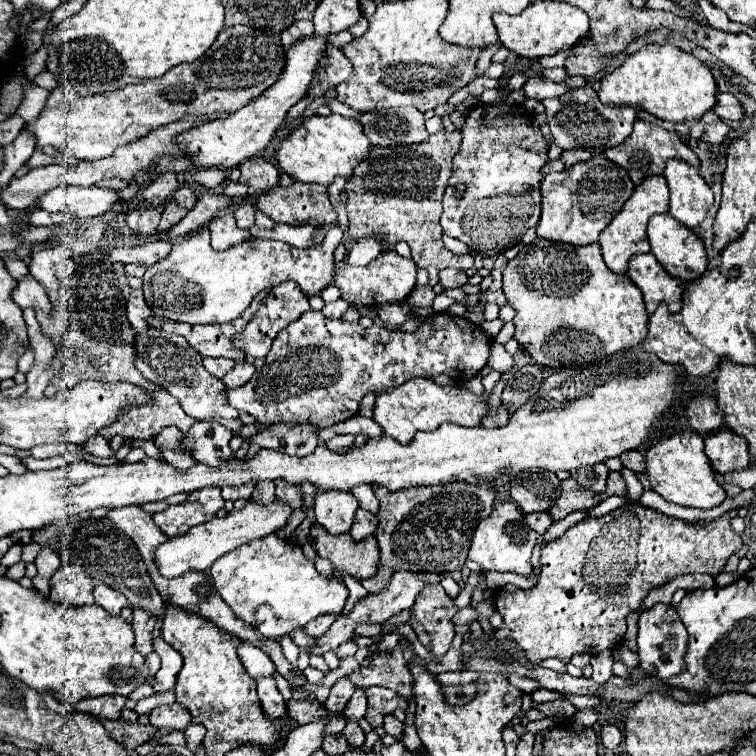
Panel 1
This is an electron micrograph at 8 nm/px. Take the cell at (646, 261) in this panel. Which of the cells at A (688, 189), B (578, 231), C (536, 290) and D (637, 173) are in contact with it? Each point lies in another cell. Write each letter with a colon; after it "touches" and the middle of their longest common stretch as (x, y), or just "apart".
A: apart
B: apart
C: touches (640, 291)
D: apart

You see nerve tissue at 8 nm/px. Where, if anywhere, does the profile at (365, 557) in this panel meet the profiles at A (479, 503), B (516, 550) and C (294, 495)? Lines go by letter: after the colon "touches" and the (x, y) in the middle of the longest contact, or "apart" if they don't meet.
A: touches (379, 559)
B: apart
C: apart

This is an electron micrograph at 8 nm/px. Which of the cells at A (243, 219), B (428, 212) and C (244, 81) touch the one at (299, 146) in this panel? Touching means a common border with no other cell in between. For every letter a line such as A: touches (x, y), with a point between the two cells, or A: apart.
A: apart
B: touches (361, 162)
C: apart

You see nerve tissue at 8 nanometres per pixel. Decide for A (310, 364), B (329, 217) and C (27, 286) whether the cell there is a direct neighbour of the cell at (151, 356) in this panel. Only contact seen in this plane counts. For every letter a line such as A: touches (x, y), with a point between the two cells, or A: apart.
A: touches (230, 403)
B: apart
C: apart

